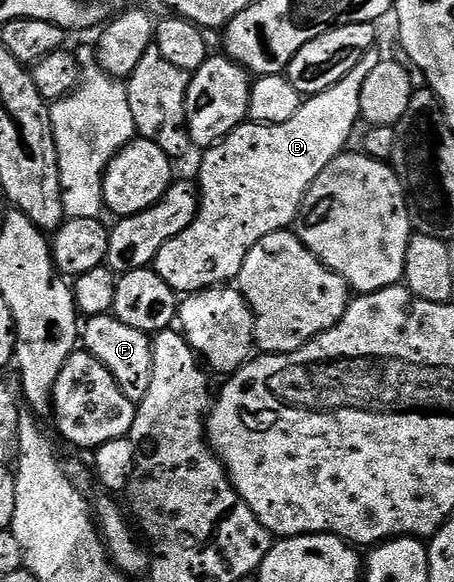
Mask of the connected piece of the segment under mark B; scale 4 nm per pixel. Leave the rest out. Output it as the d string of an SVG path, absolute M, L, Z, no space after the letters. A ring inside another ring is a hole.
M379 49L369 50L360 64L344 76L332 88L319 94L309 95L303 101L300 112L292 116L292 120L284 120L284 124L260 124L245 121L227 138L209 147L202 158L202 167L198 170L196 185L199 192L198 215L180 232L180 236L172 236L164 248L154 258L153 270L166 281L179 295L198 294L202 290L210 290L214 286L230 284L237 279L240 268L244 264L244 256L264 236L277 230L293 227L298 221L298 213L302 211L302 202L306 198L312 183L332 164L332 160L347 149L350 137L354 134L354 125L359 125L360 90L364 80L372 73L378 63L384 60Z

